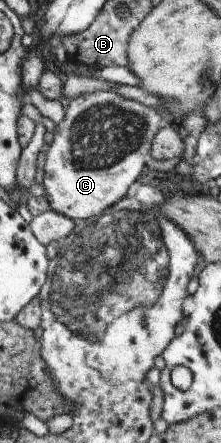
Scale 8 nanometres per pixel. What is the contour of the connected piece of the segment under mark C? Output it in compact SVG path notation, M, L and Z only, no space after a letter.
M112 90L85 93L67 101L66 105L65 118L55 126L54 139L46 149L44 178L39 191L49 199L53 210L75 222L99 218L125 196L133 180L138 180L149 156L153 134L159 128L159 114L155 108L124 99Z

